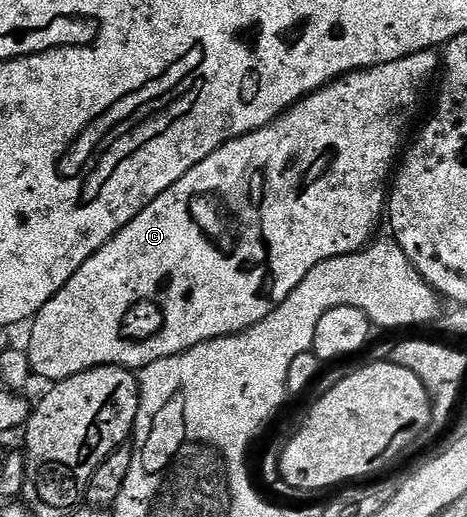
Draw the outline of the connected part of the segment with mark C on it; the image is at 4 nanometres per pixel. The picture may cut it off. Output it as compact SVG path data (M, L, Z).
M425 49L416 55L396 59L392 63L348 73L337 81L331 81L323 89L301 97L293 107L285 109L272 123L224 143L216 151L212 151L208 159L196 163L196 167L192 167L192 171L188 171L184 179L176 179L176 183L172 183L168 191L156 195L156 199L152 199L152 203L148 203L148 207L140 211L140 215L132 218L112 240L104 243L104 247L100 247L100 251L96 251L96 255L92 255L88 263L84 263L84 267L80 267L80 271L76 271L76 275L72 275L72 279L64 283L61 291L52 299L48 299L48 303L44 303L41 311L34 316L29 326L30 345L28 344L33 376L43 377L46 383L53 383L68 379L72 375L80 375L80 371L105 365L119 365L125 369L141 371L146 365L156 363L156 359L168 359L205 341L242 333L268 315L272 315L272 311L276 311L276 307L280 307L280 303L284 303L284 299L288 299L288 295L296 291L300 279L304 279L304 275L308 275L308 271L312 271L316 263L324 263L333 257L347 257L349 253L365 250L371 244L378 224L381 221L383 224L384 214L388 209L388 182L403 152L402 140L405 139L406 132L418 113L418 104L422 101L422 92L425 91L426 84L433 77L435 80L439 72L440 57L436 54L437 52Z

